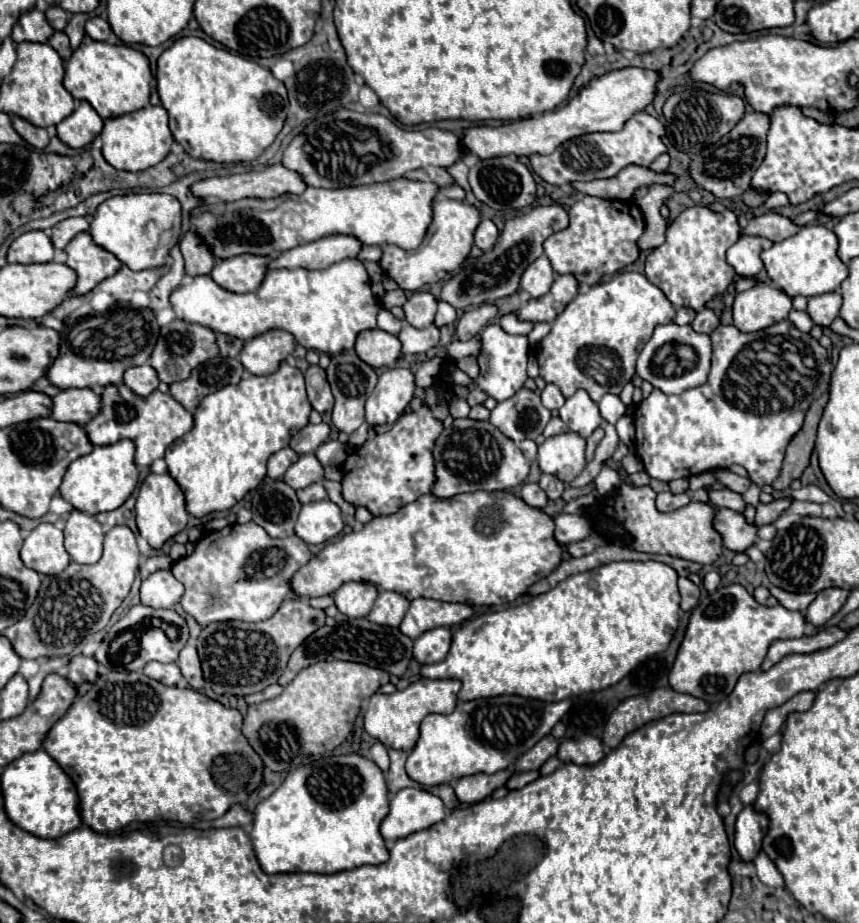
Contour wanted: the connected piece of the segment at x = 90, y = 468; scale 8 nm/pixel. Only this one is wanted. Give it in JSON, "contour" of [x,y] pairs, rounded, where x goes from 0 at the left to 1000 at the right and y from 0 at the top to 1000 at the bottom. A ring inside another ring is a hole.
{"contour":[[[142,476],[135,482],[109,484],[102,493],[84,499],[70,525],[70,538],[102,558],[114,558],[119,554],[137,551],[151,538],[158,523],[161,508],[156,504],[156,482],[154,478]]]}

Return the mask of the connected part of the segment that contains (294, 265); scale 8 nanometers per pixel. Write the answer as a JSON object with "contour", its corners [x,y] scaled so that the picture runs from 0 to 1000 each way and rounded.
{"contour":[[[384,255],[370,261],[347,265],[326,274],[312,285],[312,291],[380,291],[398,281],[410,281],[421,270],[421,263],[405,255]]]}

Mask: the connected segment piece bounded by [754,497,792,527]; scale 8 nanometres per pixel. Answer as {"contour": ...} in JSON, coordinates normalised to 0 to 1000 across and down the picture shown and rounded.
{"contour":[[[913,538],[913,541],[906,541],[906,543],[899,543],[899,545],[894,545],[894,547],[882,547],[880,549],[880,571],[885,571],[885,569],[894,569],[894,567],[901,567],[903,562],[906,562],[906,558],[920,547],[920,538]]]}

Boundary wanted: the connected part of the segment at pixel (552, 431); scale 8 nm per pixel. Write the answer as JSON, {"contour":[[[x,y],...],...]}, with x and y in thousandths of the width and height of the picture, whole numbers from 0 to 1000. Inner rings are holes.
{"contour":[[[643,452],[640,458],[633,465],[633,473],[643,473],[643,471],[652,471],[652,469],[661,469],[661,460],[657,460],[657,456],[652,456],[652,452]]]}

